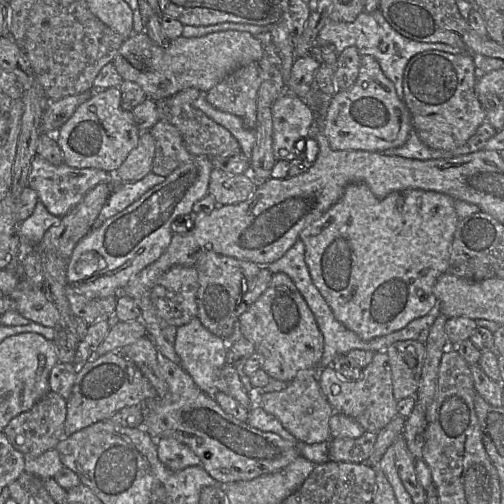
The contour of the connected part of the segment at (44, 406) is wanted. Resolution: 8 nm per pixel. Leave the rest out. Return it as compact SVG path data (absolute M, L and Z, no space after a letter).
M50 390L31 409L11 419L3 433L11 445L22 454L39 456L48 450L54 449L64 438L66 414L66 400Z

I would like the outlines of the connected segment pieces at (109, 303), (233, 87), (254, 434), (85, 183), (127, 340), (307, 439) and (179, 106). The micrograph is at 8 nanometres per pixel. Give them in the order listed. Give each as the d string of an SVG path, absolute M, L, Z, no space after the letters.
M69 285L66 286L65 293L74 316L80 317L88 325L96 321L113 319L117 296L88 298L77 293Z
M250 63L231 72L207 91L206 100L217 110L240 117L246 128L256 130L259 85L258 64Z
M158 352L158 365L167 382L169 392L163 400L157 396L156 402L149 402L144 407L142 428L154 440L173 438L188 446L200 459L201 466L215 480L222 484L237 481L248 481L264 474L277 472L292 463L299 455L298 447L292 442L273 432L263 432L239 421L224 412L214 397L202 392L184 369L168 360Z
M39 155L32 162L28 175L28 185L37 192L38 199L53 215L63 217L73 209L84 196L100 183L114 183L115 175L93 168L73 168L65 163L53 165Z
M113 319L108 334L91 356L91 361L108 352L117 351L121 347L131 344L144 336L147 336L147 334L141 320L120 322Z
M316 370L300 371L287 388L263 394L257 405L277 418L299 443L314 444L332 439L329 420L335 411L321 391Z
M187 88L178 93L156 101L160 120L176 127L184 140L188 152L192 156L222 157L241 153L238 141L224 127L207 117L201 110L195 108L194 102L201 91Z

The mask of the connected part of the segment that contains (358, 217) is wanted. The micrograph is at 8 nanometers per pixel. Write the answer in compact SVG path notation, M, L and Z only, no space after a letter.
M352 183L345 188L342 197L328 211L301 231L299 240L305 246L304 260L311 279L332 310L336 320L357 334L361 339L368 341L401 330L412 320L436 311L438 299L434 293L434 285L439 276L447 273L450 247L458 221L455 200L449 195L433 191L409 189L393 192L383 199L378 199L367 185Z

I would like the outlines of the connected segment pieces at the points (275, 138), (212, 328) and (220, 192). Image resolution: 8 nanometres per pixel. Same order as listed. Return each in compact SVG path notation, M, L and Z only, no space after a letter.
M283 93L272 106L272 152L276 161L292 161L302 152L302 145L309 137L310 128L315 121L314 111L299 97Z
M213 251L204 252L194 266L198 272L196 318L212 334L227 339L232 334L234 323L237 321L236 306L258 274L261 266L253 262L222 256Z
M214 168L210 175L208 195L211 195L218 206L235 205L246 201L255 191L257 181L253 179L250 173L245 174L227 174L217 168Z

